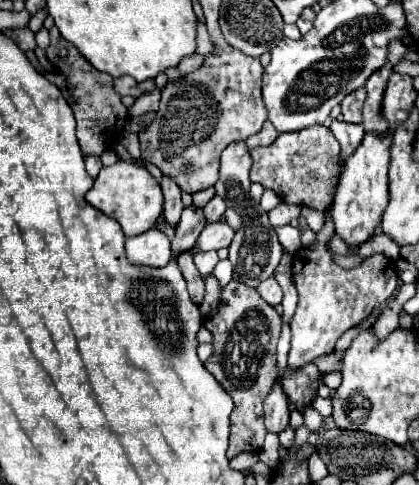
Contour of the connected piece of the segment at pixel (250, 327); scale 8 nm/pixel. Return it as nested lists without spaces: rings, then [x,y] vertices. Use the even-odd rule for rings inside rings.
[[[231,280],[221,292],[219,306],[205,318],[203,326],[213,334],[213,354],[207,358],[205,368],[235,402],[227,458],[231,460],[241,452],[259,452],[267,434],[263,424],[263,402],[277,380],[275,348],[281,334],[281,316],[257,294],[255,288]]]

